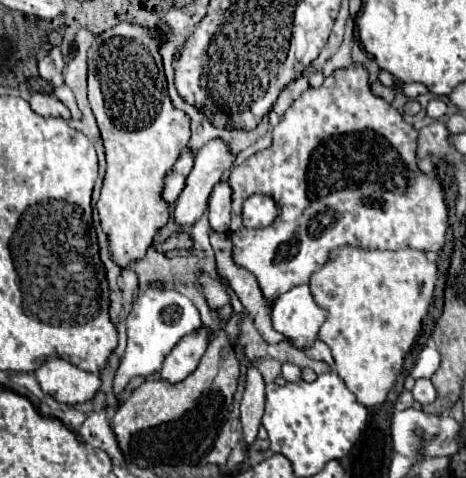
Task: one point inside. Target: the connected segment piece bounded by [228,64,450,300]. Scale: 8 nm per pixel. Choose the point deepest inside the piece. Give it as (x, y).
(342, 168)

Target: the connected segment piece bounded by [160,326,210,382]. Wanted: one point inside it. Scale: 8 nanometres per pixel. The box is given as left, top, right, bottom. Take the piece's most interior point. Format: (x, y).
(183, 359)

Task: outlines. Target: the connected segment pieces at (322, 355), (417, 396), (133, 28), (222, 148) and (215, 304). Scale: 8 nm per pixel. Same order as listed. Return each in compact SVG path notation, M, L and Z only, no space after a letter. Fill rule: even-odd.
M316 340L316 344L312 344L312 346L308 346L308 348L302 348L302 350L304 350L304 354L306 354L308 358L322 360L322 362L326 362L328 366L332 366L332 364L334 364L332 354L330 354L330 348L328 348L326 344L322 344L320 340Z
M428 378L417 380L411 393L414 400L420 402L422 406L434 402L434 398L436 398L436 390L434 390L434 386L432 386L432 382L430 382L430 379Z
M120 22L96 36L88 52L88 102L106 148L106 176L96 208L102 228L108 234L112 258L118 266L128 266L132 260L142 258L152 246L154 234L170 220L170 204L162 198L164 180L180 152L188 146L192 134L188 114L178 110L168 96L160 54L162 44L166 44L166 40L160 38L160 28Z
M210 140L196 154L196 164L186 180L186 188L176 200L174 220L180 226L192 226L206 210L212 188L220 182L226 168L232 168L236 154L224 140Z
M200 274L200 284L204 288L204 296L206 296L210 308L222 308L222 306L226 306L230 302L228 292L226 292L226 288L224 288L224 284L220 280L210 280L208 276Z

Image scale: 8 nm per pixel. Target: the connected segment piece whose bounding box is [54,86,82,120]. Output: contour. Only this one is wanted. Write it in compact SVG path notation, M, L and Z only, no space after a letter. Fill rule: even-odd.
M58 86L58 88L54 88L54 96L56 96L62 104L68 106L68 110L72 112L72 120L80 120L82 112L78 110L76 98L74 98L74 94L72 94L72 90L70 90L68 86Z

